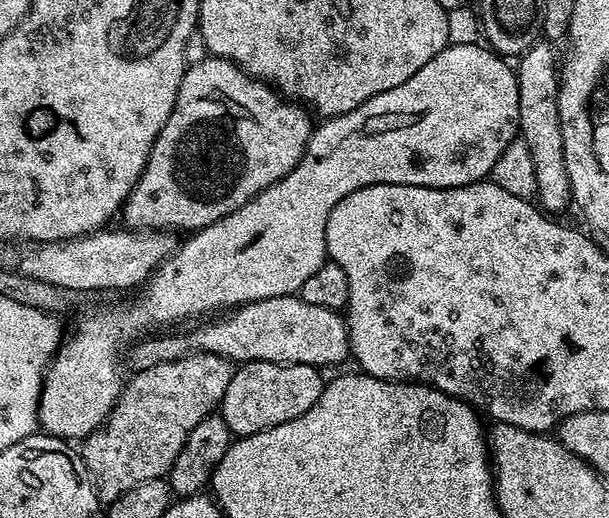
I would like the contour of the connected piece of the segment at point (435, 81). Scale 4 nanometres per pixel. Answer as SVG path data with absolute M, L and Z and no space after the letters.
M483 44L471 46L472 65L440 65L433 63L422 67L415 75L410 75L406 83L398 83L398 87L390 87L390 91L382 91L382 95L374 95L374 99L366 99L354 111L343 113L337 117L329 117L321 120L313 128L306 151L300 162L278 183L266 187L258 195L254 195L244 204L241 209L236 209L230 215L210 223L205 229L195 230L185 241L179 242L178 248L171 257L165 259L148 278L146 284L135 294L133 301L120 305L117 309L96 309L88 313L76 325L76 330L67 334L66 340L56 350L55 357L48 365L48 372L44 375L44 386L40 392L40 423L39 428L51 437L63 437L69 443L83 442L96 429L104 424L105 419L112 413L116 406L116 400L120 398L122 388L122 377L120 381L120 356L125 356L126 350L133 344L137 335L156 331L159 325L172 325L175 321L188 321L191 317L200 317L203 313L212 313L215 309L227 310L229 307L246 305L250 301L261 301L262 299L274 299L275 297L290 297L299 294L302 283L318 271L326 263L328 248L326 247L326 223L330 219L330 211L346 199L354 191L371 185L413 185L414 187L430 187L431 189L453 189L463 185L473 185L476 181L483 181L491 174L492 168L498 162L499 157L506 151L512 141L517 140L520 132L520 116L518 115L518 83L516 82L516 70L501 54L485 47Z

